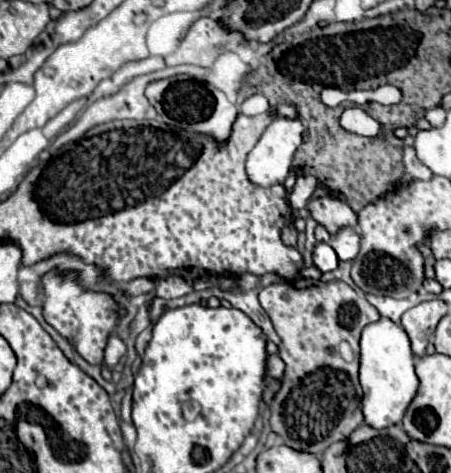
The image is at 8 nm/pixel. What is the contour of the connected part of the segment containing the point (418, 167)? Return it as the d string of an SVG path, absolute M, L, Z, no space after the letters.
M404 148L404 176L396 182L396 186L410 184L412 180L428 180L432 178L431 170L417 158L414 148Z

